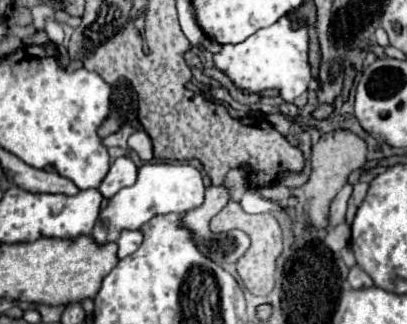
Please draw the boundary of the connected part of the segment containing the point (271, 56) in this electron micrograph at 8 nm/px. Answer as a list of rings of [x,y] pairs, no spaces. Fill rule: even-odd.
[[[282,17],[272,27],[256,31],[250,39],[238,45],[226,45],[218,55],[214,55],[214,63],[220,71],[224,71],[238,89],[246,93],[258,93],[262,89],[278,89],[280,97],[286,103],[292,103],[312,81],[310,65],[308,65],[308,33],[306,27],[292,29],[288,17]]]

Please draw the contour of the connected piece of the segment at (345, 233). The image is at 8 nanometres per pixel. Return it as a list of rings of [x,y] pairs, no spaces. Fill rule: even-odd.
[[[342,221],[340,225],[336,225],[336,227],[326,235],[326,239],[324,239],[326,247],[330,247],[332,251],[344,249],[344,247],[348,245],[348,241],[350,241],[350,225],[348,225],[346,221]]]

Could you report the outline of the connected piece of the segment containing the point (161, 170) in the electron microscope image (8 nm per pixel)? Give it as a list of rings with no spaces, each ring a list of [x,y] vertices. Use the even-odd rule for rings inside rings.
[[[146,163],[138,169],[138,179],[132,187],[120,189],[110,203],[102,209],[98,223],[92,231],[92,237],[98,245],[114,243],[120,237],[122,229],[136,231],[146,221],[150,221],[156,215],[166,213],[188,213],[192,209],[198,209],[204,203],[204,181],[202,173],[186,163]]]

